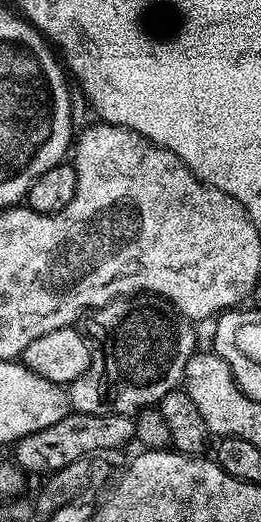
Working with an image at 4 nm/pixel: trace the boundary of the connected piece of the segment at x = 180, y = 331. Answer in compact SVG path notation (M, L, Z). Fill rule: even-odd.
M150 294L124 296L118 300L110 300L104 308L94 309L93 316L95 325L89 331L94 344L91 349L91 364L85 374L81 374L81 378L77 378L67 388L67 398L74 411L85 414L134 414L141 408L158 405L165 394L182 385L183 371L197 345L195 332L191 329L194 328L192 321L180 316L171 303L161 296Z

